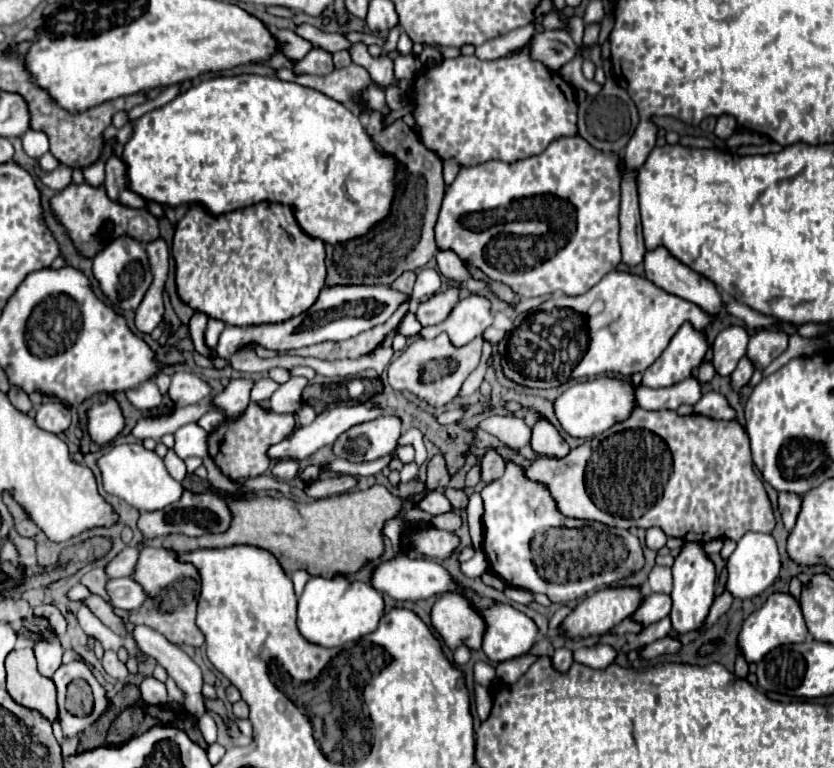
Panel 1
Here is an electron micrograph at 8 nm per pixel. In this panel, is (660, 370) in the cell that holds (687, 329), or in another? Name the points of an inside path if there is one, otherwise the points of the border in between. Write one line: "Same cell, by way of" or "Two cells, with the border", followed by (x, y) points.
Same cell, by way of (668, 352)

